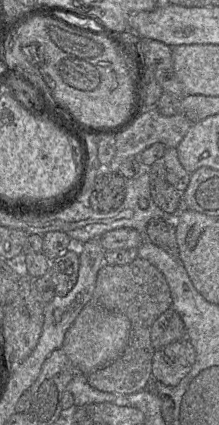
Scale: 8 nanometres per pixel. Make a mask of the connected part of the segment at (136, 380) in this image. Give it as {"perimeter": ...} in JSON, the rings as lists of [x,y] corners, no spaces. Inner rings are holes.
{"perimeter":[[[137,257],[126,265],[104,264],[98,271],[92,302],[127,316],[131,322],[128,344],[122,355],[108,365],[86,375],[89,385],[99,391],[128,396],[144,389],[151,376],[154,348],[151,327],[172,306],[169,286],[163,274],[150,262]]]}

